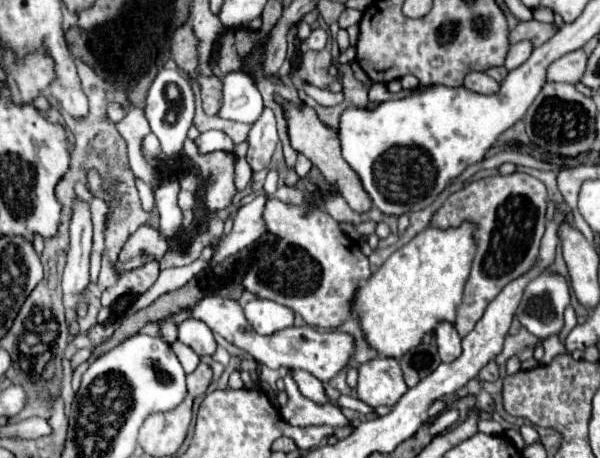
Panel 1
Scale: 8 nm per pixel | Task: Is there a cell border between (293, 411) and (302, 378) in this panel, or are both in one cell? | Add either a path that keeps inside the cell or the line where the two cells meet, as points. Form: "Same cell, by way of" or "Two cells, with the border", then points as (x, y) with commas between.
Two cells, with the border (289, 373), (291, 373), (292, 378), (296, 381), (302, 396), (313, 400), (313, 403), (329, 403)

